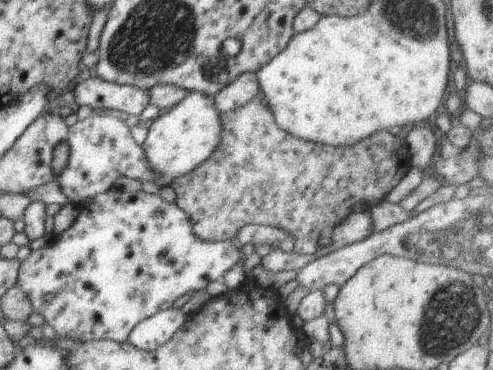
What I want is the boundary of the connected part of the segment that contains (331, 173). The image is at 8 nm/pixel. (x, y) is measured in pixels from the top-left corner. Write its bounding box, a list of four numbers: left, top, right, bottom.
[172,97,412,241]

